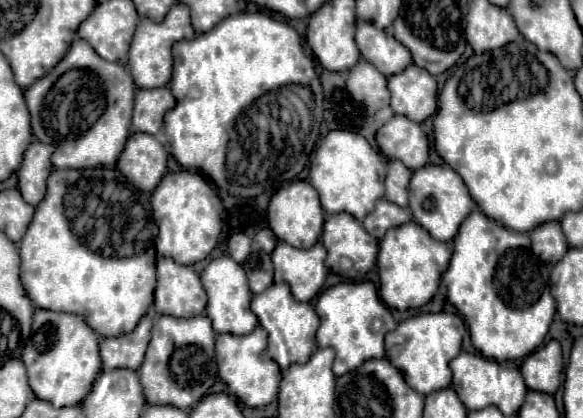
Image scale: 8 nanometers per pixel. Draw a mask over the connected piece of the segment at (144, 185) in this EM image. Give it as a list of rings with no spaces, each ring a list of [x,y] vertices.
[[[131,133],[117,169],[141,191],[151,193],[167,171],[167,151],[149,133]]]

